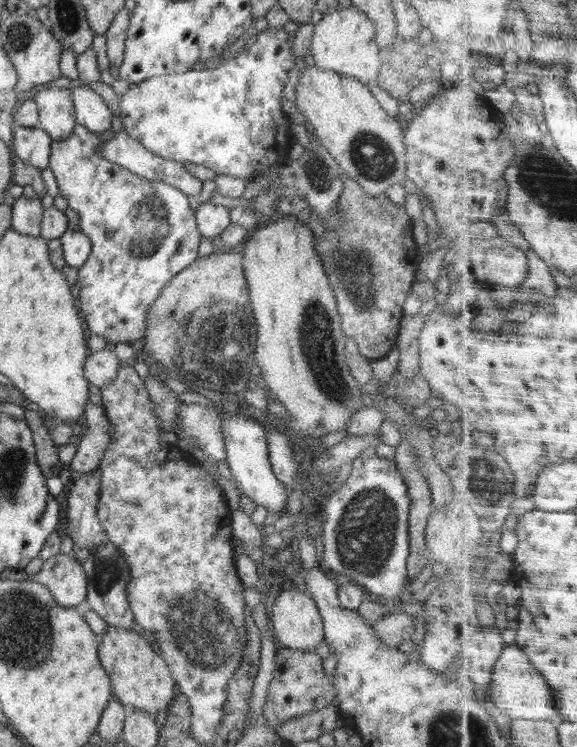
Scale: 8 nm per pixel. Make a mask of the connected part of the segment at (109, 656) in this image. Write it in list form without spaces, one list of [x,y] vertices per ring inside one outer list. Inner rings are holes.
[[[106,625],[99,639],[99,660],[112,680],[115,698],[124,707],[142,710],[154,717],[167,709],[176,694],[176,685],[165,660],[152,649],[147,638],[134,630]]]

